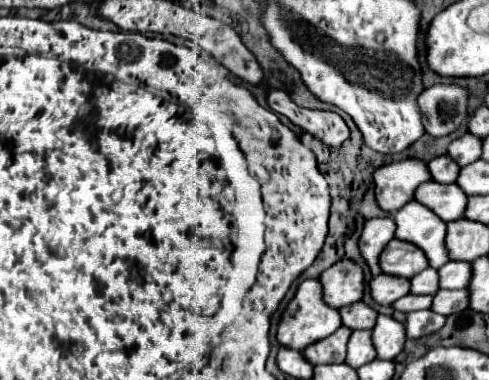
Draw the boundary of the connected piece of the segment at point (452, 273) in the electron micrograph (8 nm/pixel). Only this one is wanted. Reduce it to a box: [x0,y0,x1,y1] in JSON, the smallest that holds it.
[439,261,471,289]

